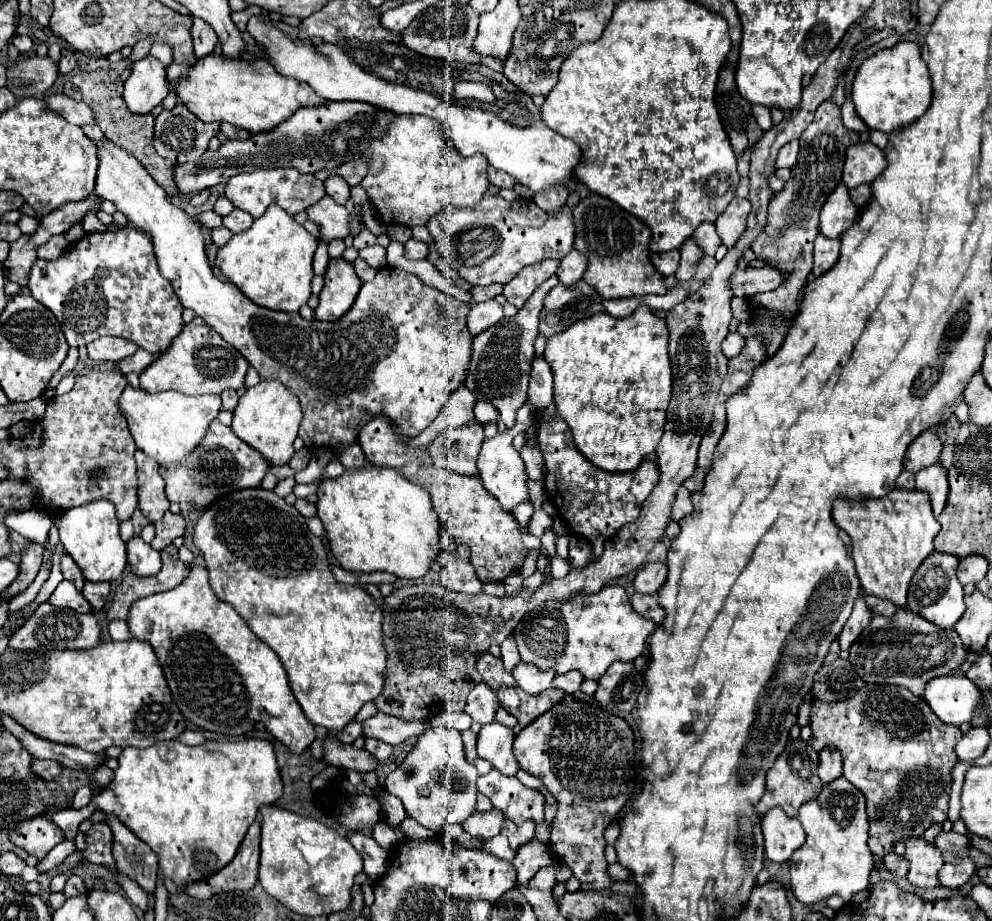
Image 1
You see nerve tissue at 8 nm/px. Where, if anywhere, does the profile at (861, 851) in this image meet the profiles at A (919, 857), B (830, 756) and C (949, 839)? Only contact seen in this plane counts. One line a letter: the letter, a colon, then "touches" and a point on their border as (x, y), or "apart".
A: apart
B: touches (831, 780)
C: apart

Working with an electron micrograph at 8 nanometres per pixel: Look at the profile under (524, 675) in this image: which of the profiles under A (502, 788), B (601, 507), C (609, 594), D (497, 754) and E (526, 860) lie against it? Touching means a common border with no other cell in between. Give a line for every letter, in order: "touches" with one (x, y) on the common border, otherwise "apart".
A: apart
B: apart
C: touches (539, 666)
D: apart
E: apart

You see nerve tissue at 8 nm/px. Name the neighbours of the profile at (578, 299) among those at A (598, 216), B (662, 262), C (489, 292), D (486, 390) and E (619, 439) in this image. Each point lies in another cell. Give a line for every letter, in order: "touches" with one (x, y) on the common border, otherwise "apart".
A: touches (592, 288)
B: apart
C: apart
D: touches (541, 306)
E: touches (575, 323)

